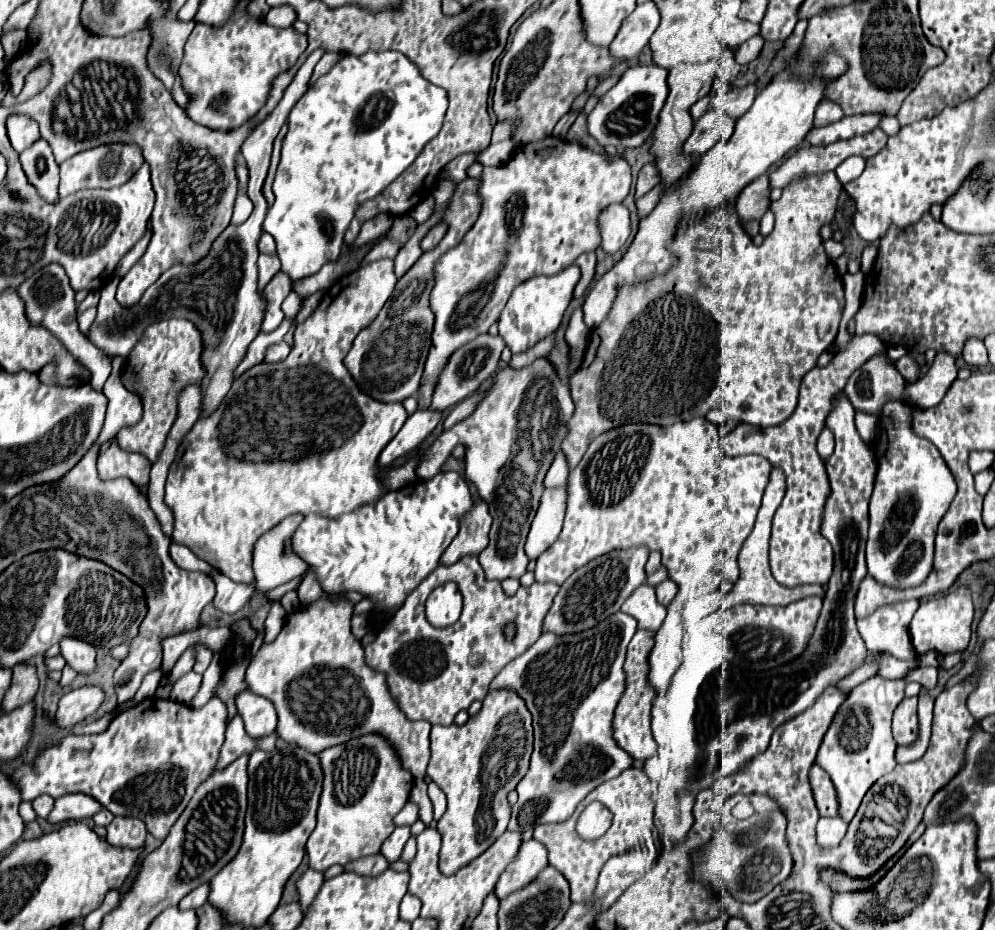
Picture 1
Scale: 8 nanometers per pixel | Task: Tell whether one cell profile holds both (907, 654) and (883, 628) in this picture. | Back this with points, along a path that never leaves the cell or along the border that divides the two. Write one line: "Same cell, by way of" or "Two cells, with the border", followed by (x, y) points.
Same cell, by way of (892, 643)

